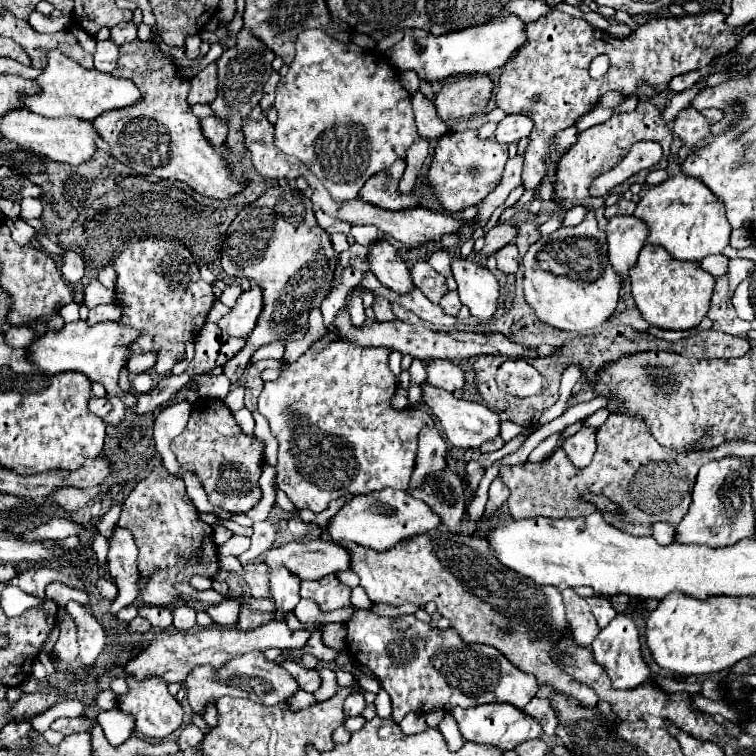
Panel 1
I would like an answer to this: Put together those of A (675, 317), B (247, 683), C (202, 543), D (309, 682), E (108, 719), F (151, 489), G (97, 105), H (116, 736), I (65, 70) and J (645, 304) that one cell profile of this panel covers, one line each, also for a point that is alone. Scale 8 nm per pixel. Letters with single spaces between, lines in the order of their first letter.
A J
B
C F
D
E H
G I

